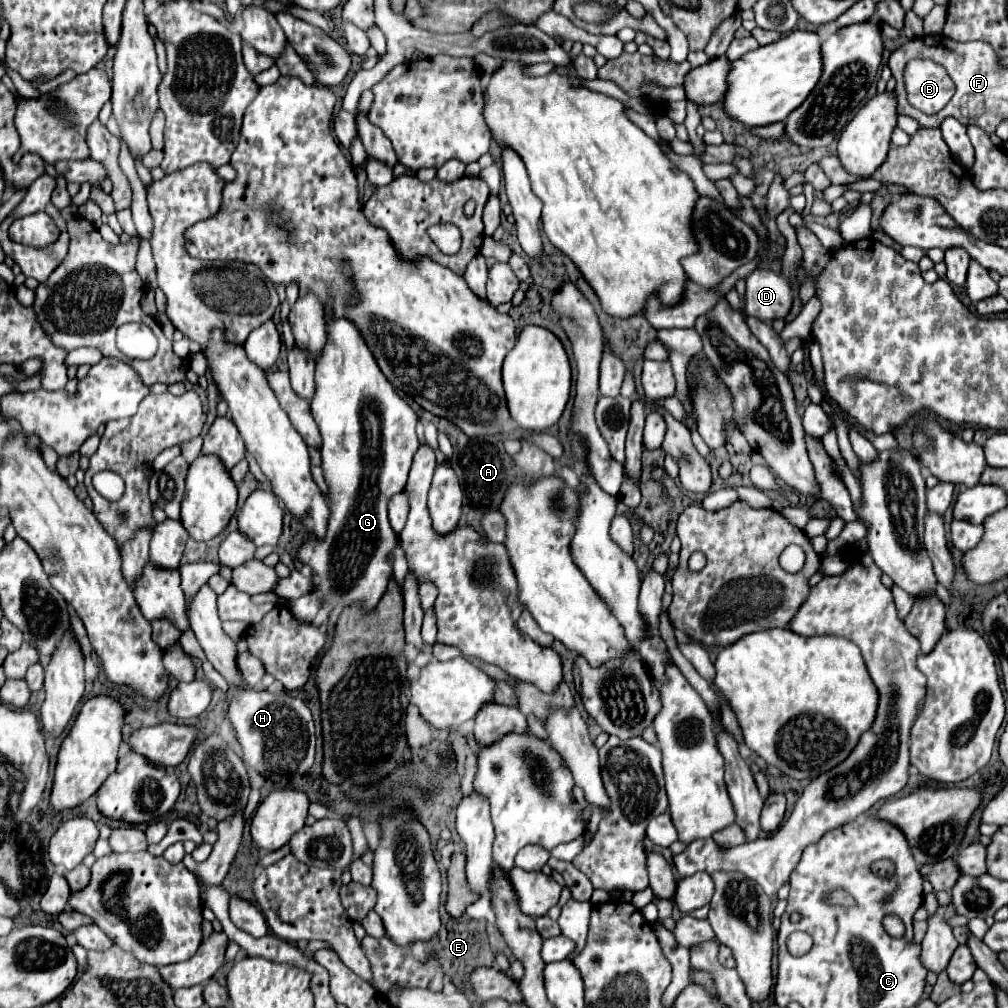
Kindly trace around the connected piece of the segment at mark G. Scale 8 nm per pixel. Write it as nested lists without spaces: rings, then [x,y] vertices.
[[[332,300],[326,302],[324,320],[326,320],[326,346],[324,346],[324,354],[316,358],[316,394],[310,406],[322,434],[320,454],[322,454],[324,478],[330,488],[330,496],[328,496],[330,520],[328,520],[326,538],[304,544],[298,556],[306,566],[312,568],[312,574],[316,574],[318,578],[316,592],[322,592],[324,604],[332,608],[330,620],[336,622],[344,606],[358,600],[362,602],[364,610],[372,610],[386,592],[388,580],[392,578],[392,564],[388,560],[388,554],[394,550],[398,542],[388,522],[386,504],[394,494],[404,490],[410,464],[420,442],[416,436],[418,414],[396,394],[392,384],[380,372],[356,324],[352,324],[352,320],[346,318],[336,318]]]

